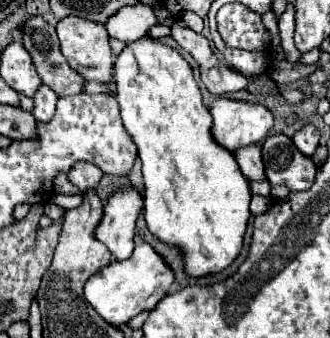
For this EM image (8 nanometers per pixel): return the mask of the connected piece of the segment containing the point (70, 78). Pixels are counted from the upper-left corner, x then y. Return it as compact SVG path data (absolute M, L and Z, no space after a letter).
M35 16L23 24L23 44L31 54L39 76L57 96L81 94L85 88L85 78L71 70L61 54L55 28L43 18Z

